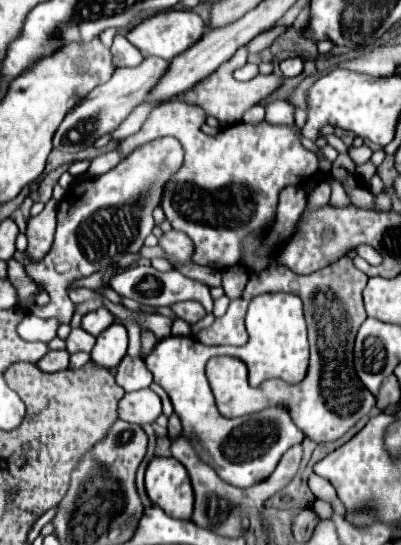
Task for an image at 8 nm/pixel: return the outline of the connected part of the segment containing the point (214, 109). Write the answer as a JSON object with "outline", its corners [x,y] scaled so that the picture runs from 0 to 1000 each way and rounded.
{"outline":[[[566,110],[526,139],[516,139],[506,150],[481,158],[476,165],[446,172],[436,183],[506,198],[516,213],[536,213],[551,228],[586,228],[586,224],[601,224],[601,213],[616,198],[626,198],[631,191],[661,183],[701,154],[701,143],[686,139],[686,136],[666,136],[666,139],[646,136],[621,150],[591,150],[576,136],[581,136],[581,128],[571,125],[571,110]]]}

